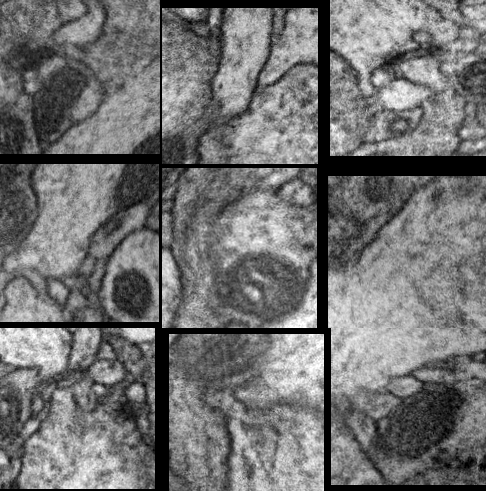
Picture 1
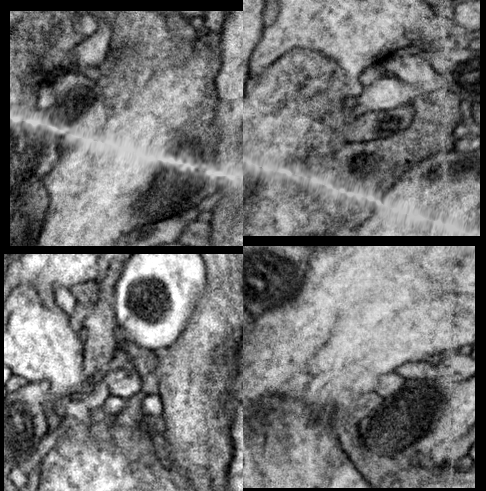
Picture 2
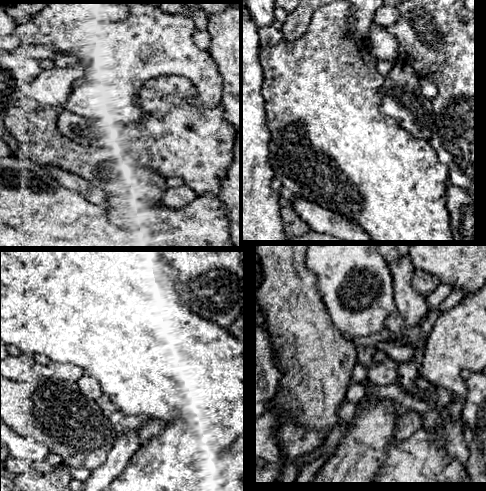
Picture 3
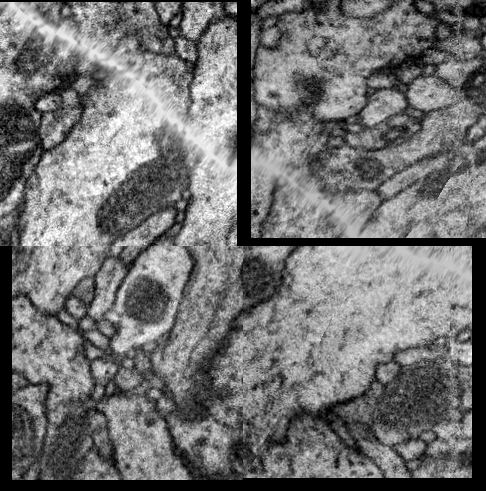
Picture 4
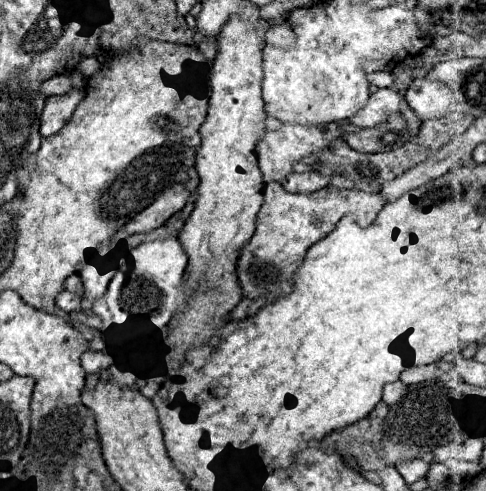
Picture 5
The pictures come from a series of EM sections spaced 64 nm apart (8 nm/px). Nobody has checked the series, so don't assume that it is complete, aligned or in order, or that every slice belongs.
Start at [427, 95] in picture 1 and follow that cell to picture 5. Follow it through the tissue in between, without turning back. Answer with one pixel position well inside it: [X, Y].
[384, 102]

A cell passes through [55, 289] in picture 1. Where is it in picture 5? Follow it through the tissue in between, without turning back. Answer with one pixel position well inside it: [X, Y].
[68, 302]

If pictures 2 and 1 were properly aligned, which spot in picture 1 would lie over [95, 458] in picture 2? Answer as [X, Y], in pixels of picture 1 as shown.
[78, 440]

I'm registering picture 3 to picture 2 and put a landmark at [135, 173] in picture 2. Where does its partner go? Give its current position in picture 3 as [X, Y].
[353, 163]

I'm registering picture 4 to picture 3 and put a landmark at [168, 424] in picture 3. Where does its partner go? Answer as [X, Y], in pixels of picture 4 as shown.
[312, 406]

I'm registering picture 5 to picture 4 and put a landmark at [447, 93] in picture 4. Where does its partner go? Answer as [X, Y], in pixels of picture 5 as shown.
[445, 94]

